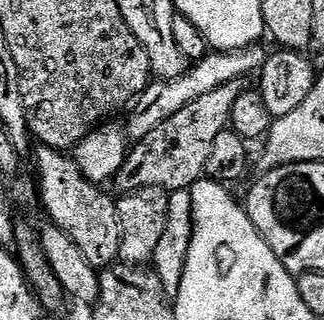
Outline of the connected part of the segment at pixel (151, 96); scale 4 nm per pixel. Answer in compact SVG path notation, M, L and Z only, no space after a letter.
M264 44L249 45L245 49L236 49L230 53L210 52L201 61L190 64L189 70L182 77L170 77L168 79L154 80L141 92L141 96L132 102L133 114L129 117L127 133L134 142L142 141L159 123L171 119L175 111L183 111L187 103L195 103L199 95L207 95L207 91L215 91L232 81L245 79L248 73L256 74L262 67L267 56Z

